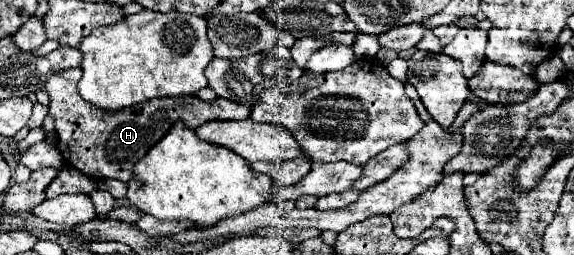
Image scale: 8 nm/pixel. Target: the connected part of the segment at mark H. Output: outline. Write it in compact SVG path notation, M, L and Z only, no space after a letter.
M68 68L64 72L52 74L44 90L50 96L50 114L56 120L56 148L60 150L64 162L88 178L114 178L128 182L132 178L134 164L172 128L176 120L182 120L188 128L198 128L212 120L246 120L250 118L250 106L234 104L226 98L216 98L210 102L198 96L170 96L154 98L142 106L130 106L118 112L98 110L78 94L78 80L82 76L80 68Z

